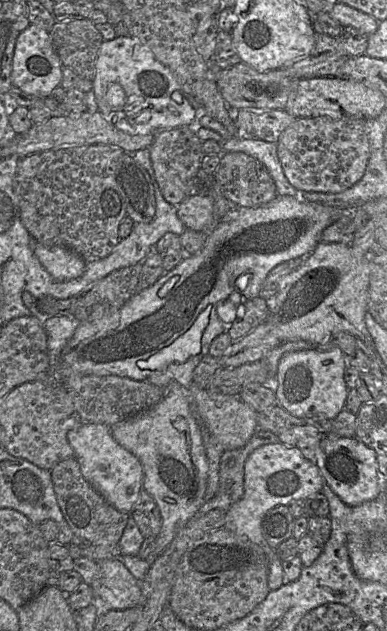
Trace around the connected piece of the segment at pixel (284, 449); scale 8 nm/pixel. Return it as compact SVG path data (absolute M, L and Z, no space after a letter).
M278 442L255 449L246 459L244 466L244 494L225 513L224 528L237 535L247 537L263 548L268 557L268 587L275 591L284 583L283 562L275 549L266 541L262 531L262 521L266 513L278 505L288 505L297 500L306 500L312 494L322 491L325 483L316 463L306 459L294 447Z

